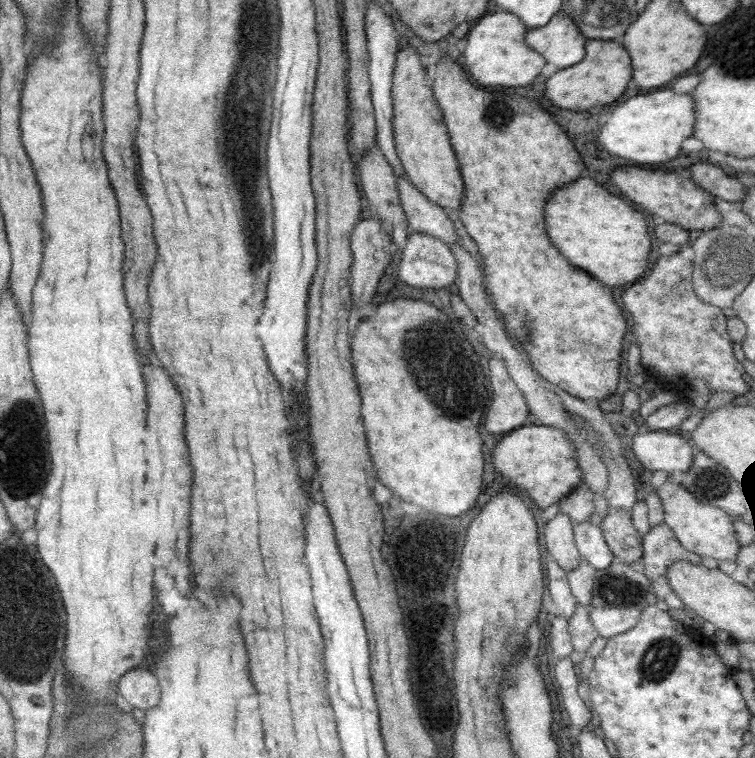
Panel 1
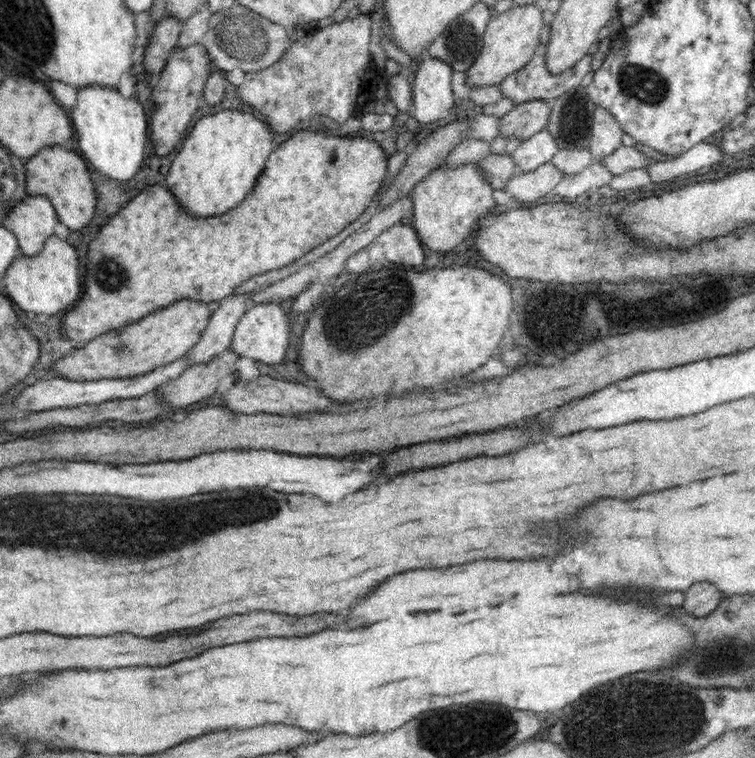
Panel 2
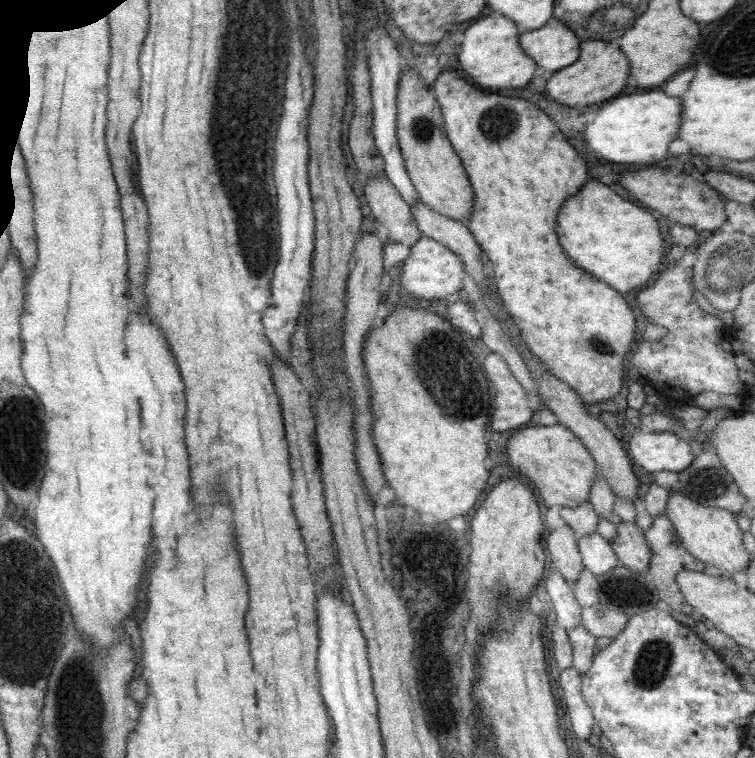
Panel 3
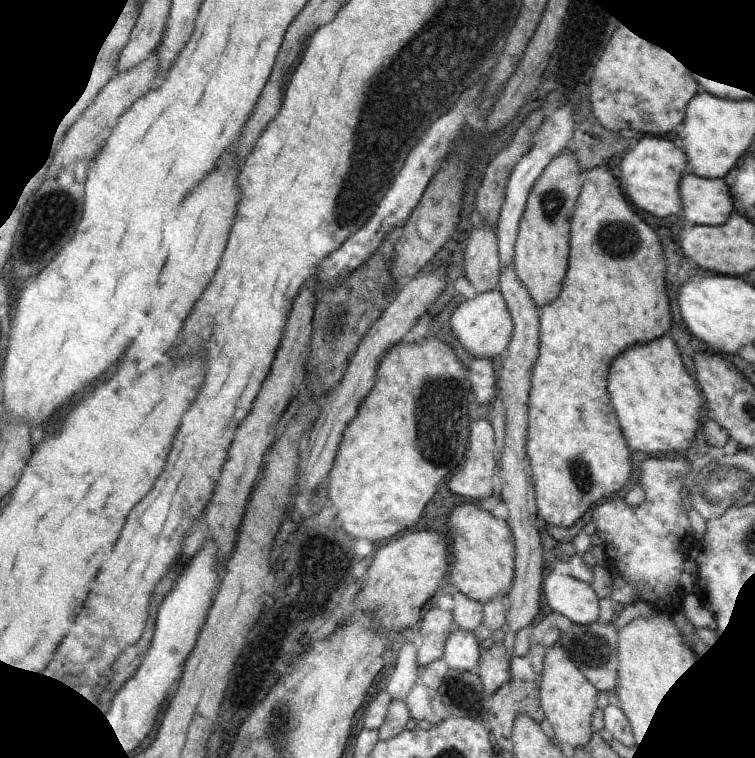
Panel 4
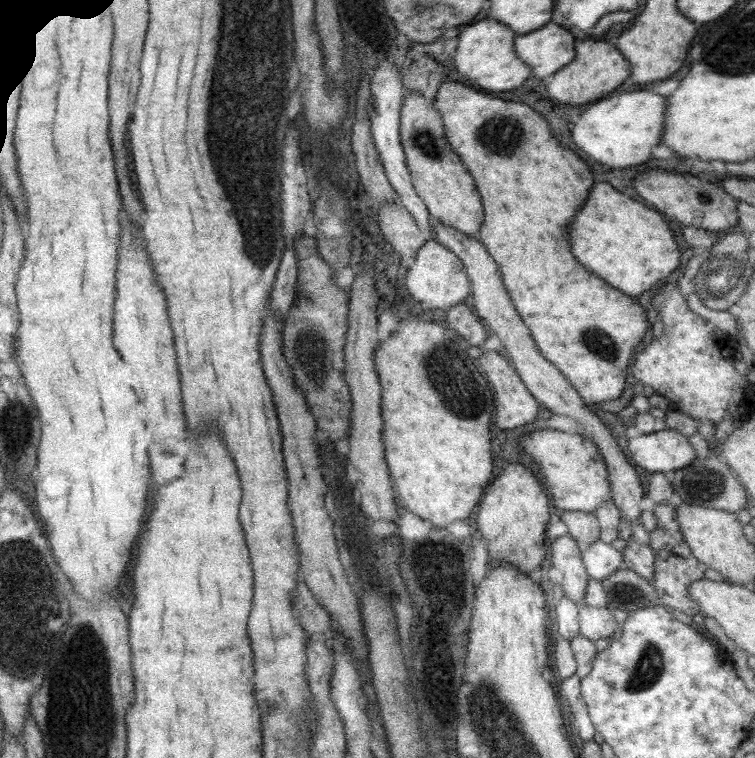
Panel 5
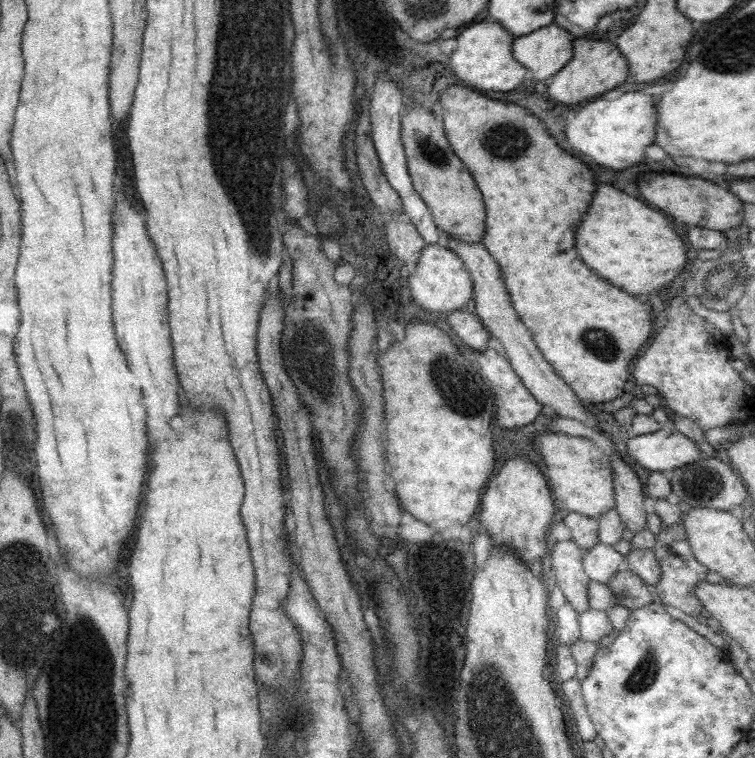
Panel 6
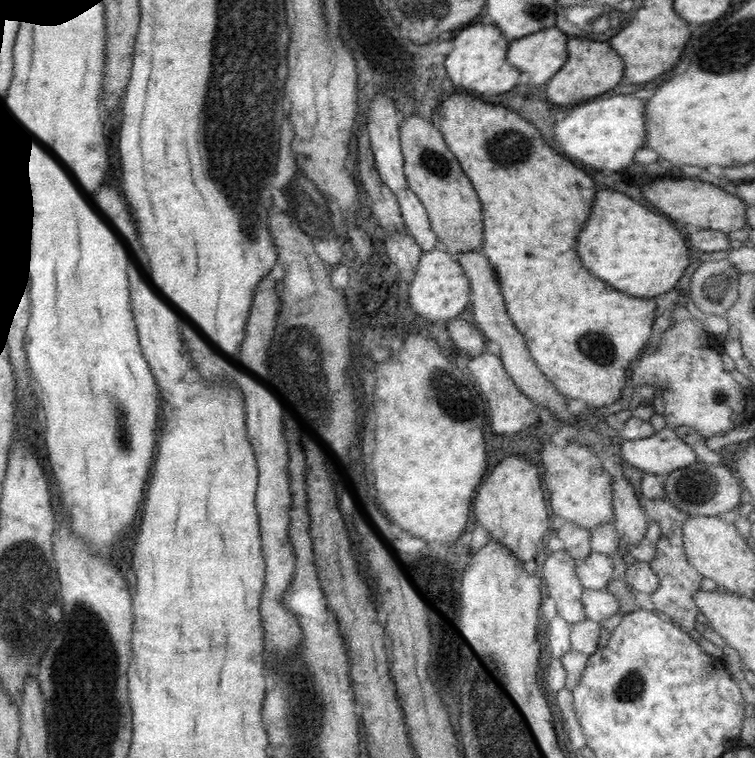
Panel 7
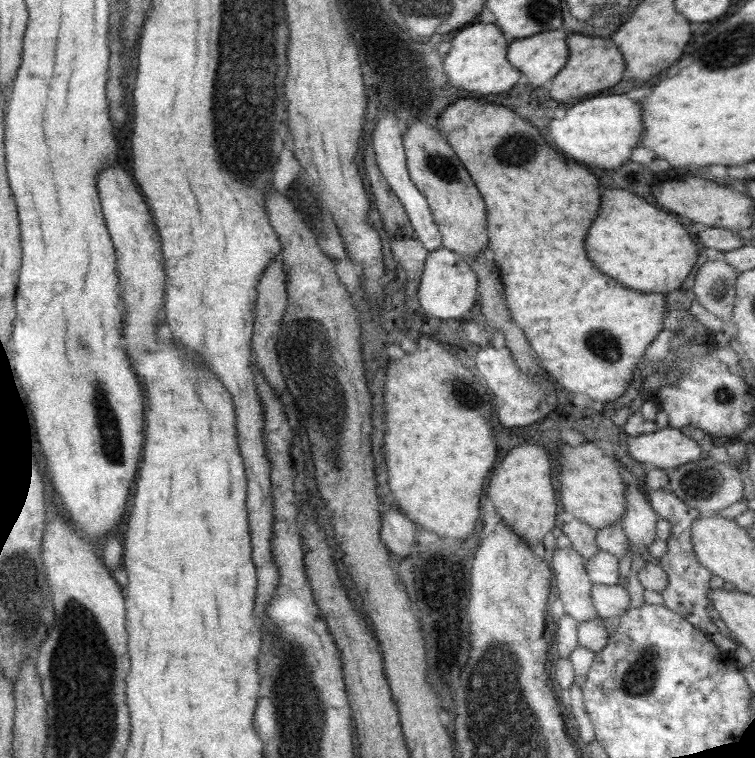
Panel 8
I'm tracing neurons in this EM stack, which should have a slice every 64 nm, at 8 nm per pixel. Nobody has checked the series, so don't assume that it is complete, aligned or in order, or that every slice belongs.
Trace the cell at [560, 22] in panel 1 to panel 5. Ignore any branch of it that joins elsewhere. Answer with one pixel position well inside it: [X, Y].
[547, 50]

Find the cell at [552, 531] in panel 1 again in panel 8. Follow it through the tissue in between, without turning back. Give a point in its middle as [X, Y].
[574, 588]

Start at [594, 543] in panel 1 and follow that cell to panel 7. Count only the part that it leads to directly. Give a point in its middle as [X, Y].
[594, 571]

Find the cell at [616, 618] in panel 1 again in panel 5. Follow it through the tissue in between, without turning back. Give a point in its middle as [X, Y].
[594, 623]

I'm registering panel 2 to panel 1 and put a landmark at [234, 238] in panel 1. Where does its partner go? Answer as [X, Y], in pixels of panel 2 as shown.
[246, 531]

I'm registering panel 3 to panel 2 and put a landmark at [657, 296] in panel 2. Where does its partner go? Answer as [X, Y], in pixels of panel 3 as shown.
[443, 663]

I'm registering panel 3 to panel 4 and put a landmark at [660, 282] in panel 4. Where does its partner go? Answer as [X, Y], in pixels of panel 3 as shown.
[557, 140]

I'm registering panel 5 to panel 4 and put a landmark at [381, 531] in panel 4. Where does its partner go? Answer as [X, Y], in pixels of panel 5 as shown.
[466, 503]

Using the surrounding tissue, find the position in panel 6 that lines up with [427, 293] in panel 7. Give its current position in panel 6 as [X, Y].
[432, 289]

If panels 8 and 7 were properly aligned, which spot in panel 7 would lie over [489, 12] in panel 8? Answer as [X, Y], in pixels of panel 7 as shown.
[487, 14]

